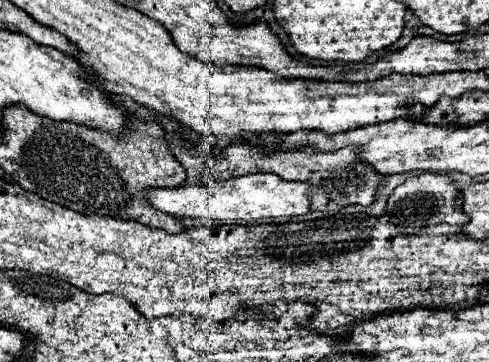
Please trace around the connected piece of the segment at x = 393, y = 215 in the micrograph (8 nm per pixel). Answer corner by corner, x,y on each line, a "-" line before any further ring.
430,173
420,177
410,177
402,185
398,185
388,197
386,215
392,225
402,225
412,229
422,229
440,223
464,225
468,221
468,217
462,213
462,195
452,185
452,179
448,175
430,175

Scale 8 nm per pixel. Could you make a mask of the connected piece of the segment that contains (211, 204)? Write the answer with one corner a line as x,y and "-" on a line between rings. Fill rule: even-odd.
252,173
242,177
232,177
228,181
216,181
208,185
184,185
174,189
148,189
146,197
150,203
170,213
178,219
202,217
202,219
220,219
228,223
250,223
264,217
298,217
310,211
310,185
284,181
274,173

